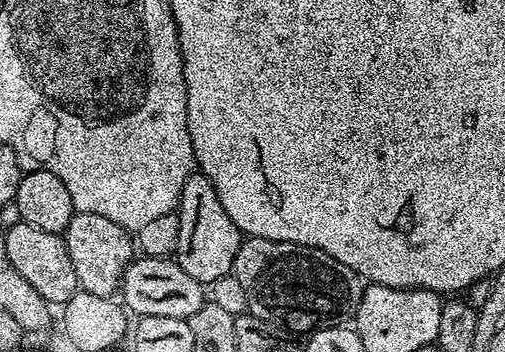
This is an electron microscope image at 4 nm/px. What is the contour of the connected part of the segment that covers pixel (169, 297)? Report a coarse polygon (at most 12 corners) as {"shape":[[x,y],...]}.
{"shape":[[139,255],[120,281],[135,317],[189,320],[204,286],[174,258]]}

